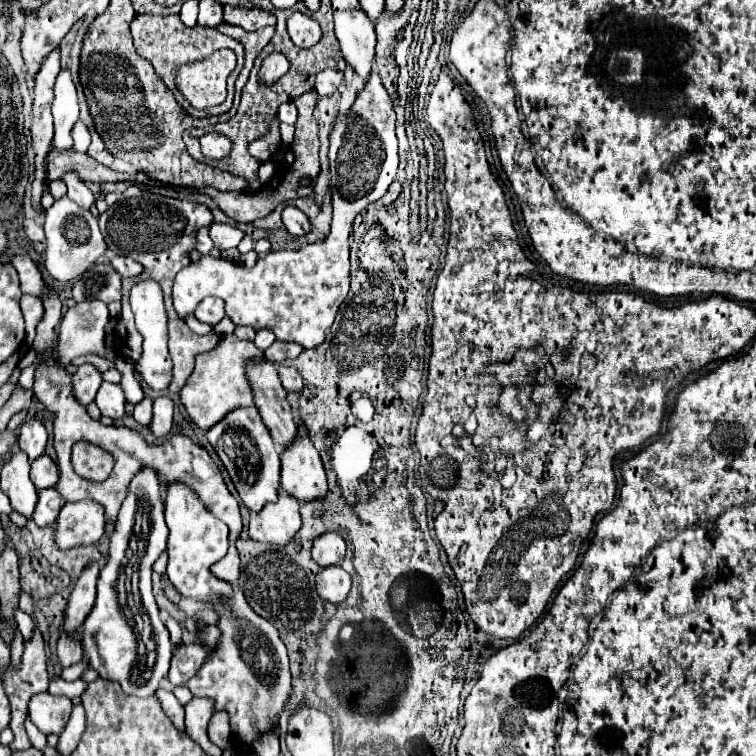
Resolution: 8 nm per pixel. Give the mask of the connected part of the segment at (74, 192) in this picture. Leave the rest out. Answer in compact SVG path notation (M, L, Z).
M66 173L62 179L68 185L68 197L74 199L82 209L90 211L90 207L96 203L96 199L94 199L92 191L82 183L82 179L76 173Z

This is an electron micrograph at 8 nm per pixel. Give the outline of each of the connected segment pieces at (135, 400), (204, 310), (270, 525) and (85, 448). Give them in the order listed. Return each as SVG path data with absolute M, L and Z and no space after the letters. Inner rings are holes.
M122 357L116 359L116 369L122 373L122 389L124 389L124 395L126 395L126 401L132 403L132 405L138 405L142 399L144 399L144 391L134 375L134 365L132 361L122 361Z
M206 297L198 307L196 307L196 319L202 323L216 325L224 317L224 305L218 301L218 297Z
M278 493L278 501L264 505L262 511L250 515L250 537L274 545L286 545L300 529L300 501L288 493Z
M78 441L72 447L72 465L80 477L104 481L112 473L114 459L110 453L102 451L100 447L88 441Z

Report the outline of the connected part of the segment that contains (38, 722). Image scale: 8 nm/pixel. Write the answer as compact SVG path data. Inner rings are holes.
M38 693L28 703L28 713L34 725L50 735L60 735L72 713L72 701L68 697L54 697L50 693Z

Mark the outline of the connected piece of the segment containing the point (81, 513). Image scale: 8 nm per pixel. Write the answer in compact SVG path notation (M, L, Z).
M94 501L66 503L58 515L54 529L54 545L62 551L92 545L104 535L104 509Z

